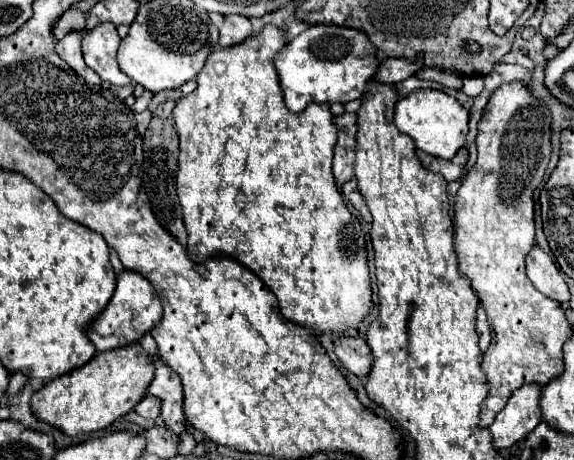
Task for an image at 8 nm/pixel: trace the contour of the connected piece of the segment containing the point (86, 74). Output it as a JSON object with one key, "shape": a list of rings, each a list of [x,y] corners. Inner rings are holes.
{"shape":[[[67,33],[59,43],[57,43],[57,55],[75,71],[79,73],[89,85],[101,85],[101,77],[89,69],[83,61],[81,53],[81,33]]]}

